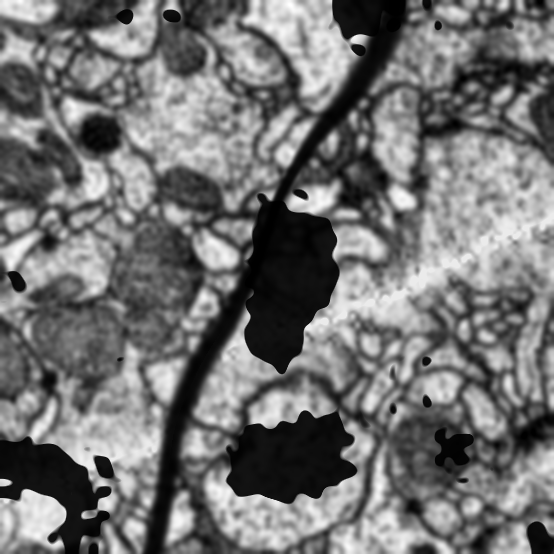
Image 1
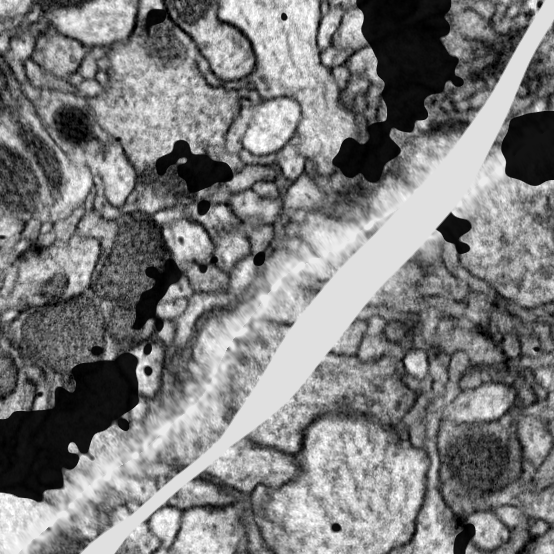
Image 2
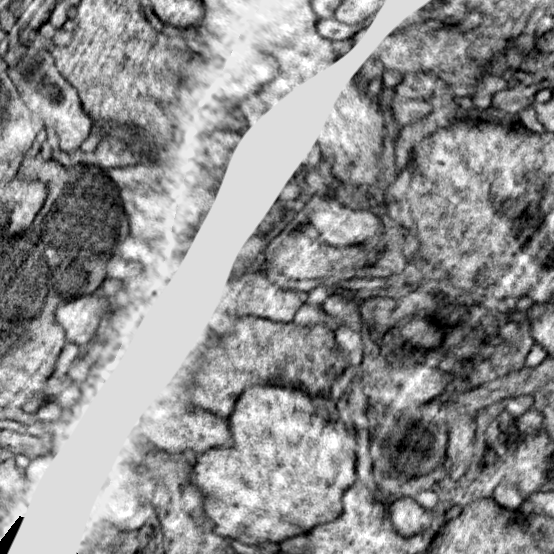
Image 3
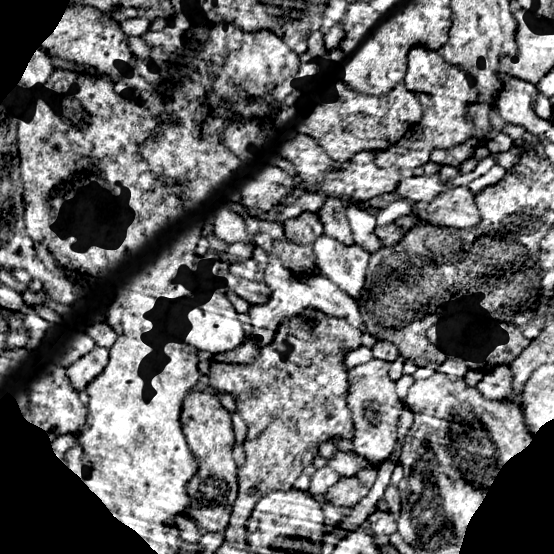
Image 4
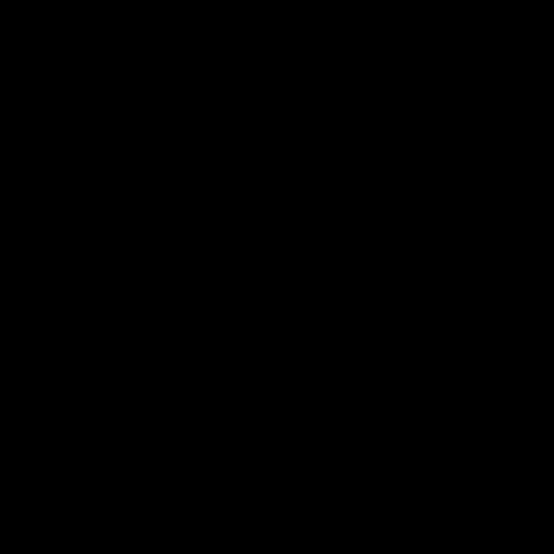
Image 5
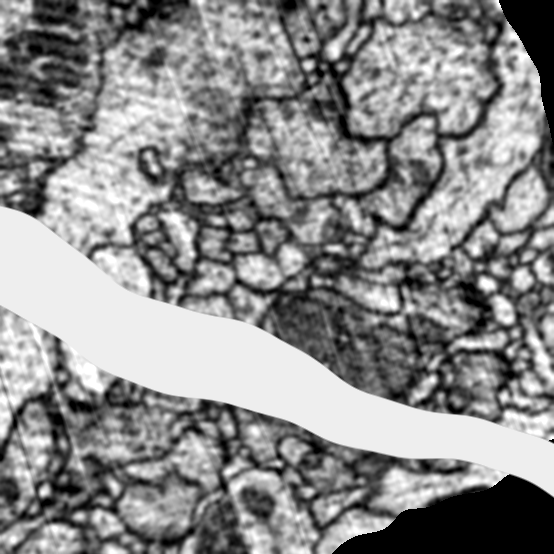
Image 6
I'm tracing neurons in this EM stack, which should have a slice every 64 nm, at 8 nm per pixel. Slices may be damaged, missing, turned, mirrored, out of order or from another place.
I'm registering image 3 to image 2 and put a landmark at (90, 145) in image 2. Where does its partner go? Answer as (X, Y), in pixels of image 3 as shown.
(46, 90)

